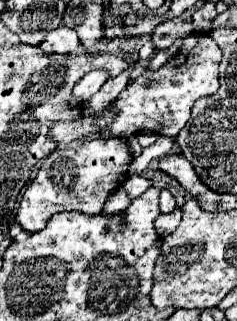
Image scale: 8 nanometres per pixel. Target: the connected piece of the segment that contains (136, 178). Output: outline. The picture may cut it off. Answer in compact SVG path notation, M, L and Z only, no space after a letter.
M130 175L130 177L124 181L124 189L128 191L128 195L130 195L132 199L140 197L150 185L152 185L152 183L150 183L148 179L144 179L142 175Z

